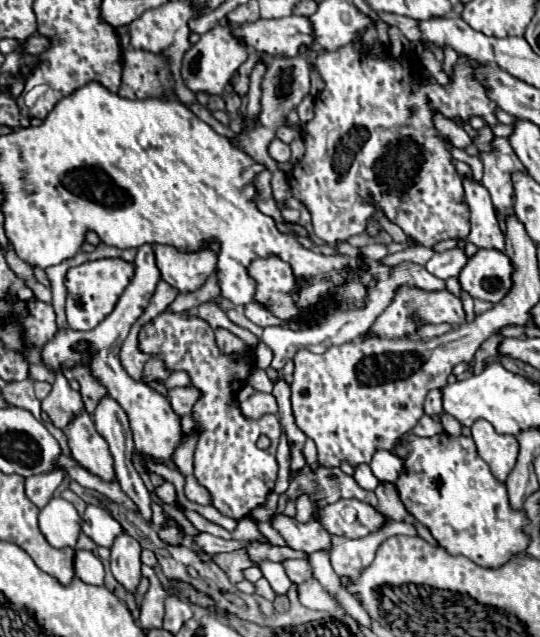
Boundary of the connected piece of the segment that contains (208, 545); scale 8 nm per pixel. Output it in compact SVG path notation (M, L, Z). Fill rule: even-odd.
M197 532L195 534L195 544L207 552L207 554L217 554L217 552L233 552L237 548L245 548L247 542L237 542L237 540L223 540L223 538L217 538L213 534L207 534L207 532Z

